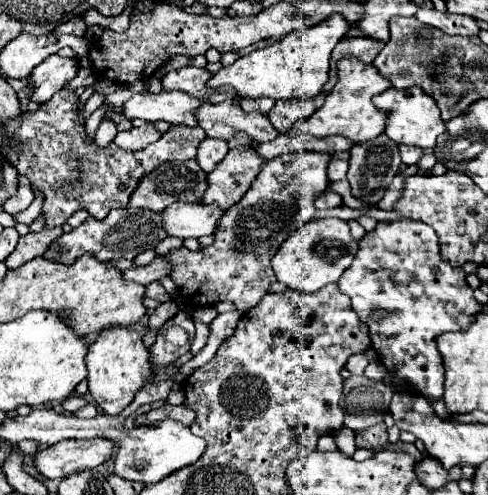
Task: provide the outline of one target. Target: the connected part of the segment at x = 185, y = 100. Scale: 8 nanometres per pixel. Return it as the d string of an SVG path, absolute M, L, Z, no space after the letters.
M160 91L160 93L138 93L124 101L122 115L130 121L168 121L172 125L194 127L194 111L202 105L202 99L194 99L184 91Z

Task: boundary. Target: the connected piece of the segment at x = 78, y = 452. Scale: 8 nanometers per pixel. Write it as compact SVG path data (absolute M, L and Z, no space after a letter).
M104 437L90 441L58 441L58 445L50 445L36 453L34 467L46 479L62 479L66 475L94 469L112 455L112 443Z

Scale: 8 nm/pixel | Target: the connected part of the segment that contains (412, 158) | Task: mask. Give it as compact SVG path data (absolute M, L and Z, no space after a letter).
M400 145L400 157L402 157L402 161L404 161L406 165L412 165L412 163L416 163L416 161L422 157L422 149Z

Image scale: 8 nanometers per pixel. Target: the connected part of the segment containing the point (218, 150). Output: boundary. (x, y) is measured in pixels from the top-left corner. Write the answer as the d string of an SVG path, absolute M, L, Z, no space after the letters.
M206 137L202 141L202 145L198 147L196 161L204 173L210 173L216 167L216 163L226 157L226 153L228 153L226 141L216 139L216 137Z

